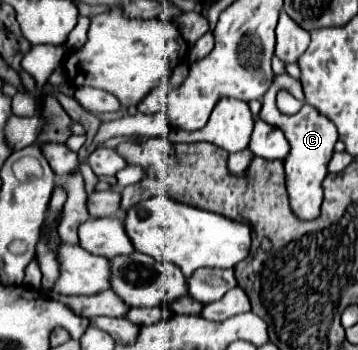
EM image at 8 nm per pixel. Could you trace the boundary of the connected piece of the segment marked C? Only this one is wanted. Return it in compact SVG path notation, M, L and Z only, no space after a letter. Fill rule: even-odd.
M276 75L276 81L272 83L272 87L268 89L268 93L262 99L262 108L260 110L260 119L276 125L278 129L284 131L286 139L290 141L292 150L288 157L284 160L284 169L286 169L286 181L288 181L288 193L290 193L290 205L294 209L294 213L298 217L304 219L314 219L320 215L320 205L322 205L322 189L320 183L322 179L328 175L328 163L334 155L334 145L338 141L338 131L336 125L332 121L328 121L326 115L322 115L318 109L314 109L312 105L308 105L304 101L304 91L302 91L302 83L290 75ZM278 91L288 91L292 97L300 99L304 105L298 113L294 115L286 115L276 107L276 95Z

